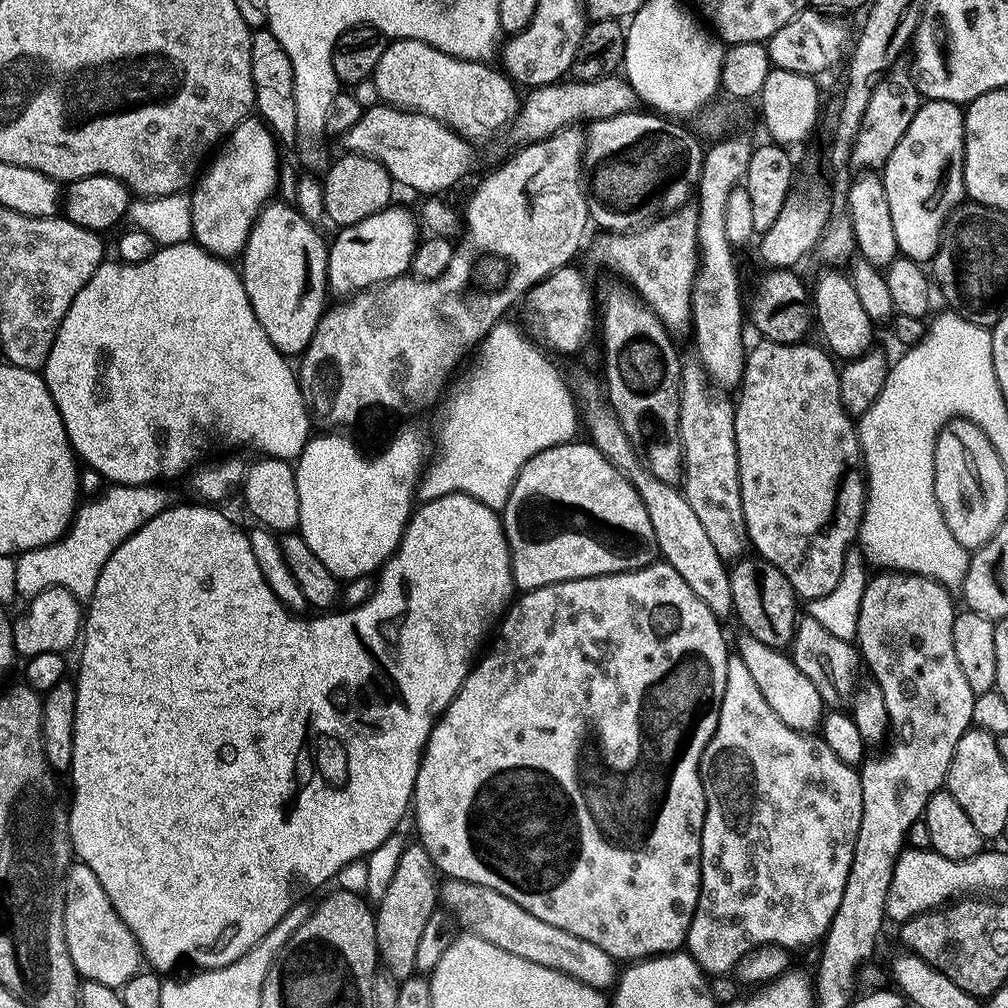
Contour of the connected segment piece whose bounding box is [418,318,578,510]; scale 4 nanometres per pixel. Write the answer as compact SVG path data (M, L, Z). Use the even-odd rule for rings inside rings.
M508 318L499 320L497 324L488 331L487 336L484 337L478 348L478 352L481 352L480 365L473 370L472 377L468 380L468 385L466 385L448 404L448 413L445 414L444 421L440 424L440 453L437 454L436 461L434 461L433 464L431 461L431 463L427 465L426 471L421 475L418 481L418 496L421 501L442 498L446 494L461 492L467 496L473 496L475 500L482 502L486 506L497 510L503 509L504 503L508 501L510 490L514 486L518 474L526 466L526 462L530 462L530 458L534 458L534 454L538 454L542 450L546 450L555 444L569 443L569 441L575 437L572 435L576 432L576 422L578 426L577 401L572 401L572 396L568 393L568 388L564 385L563 378L556 373L555 366L543 356L545 353L541 351L527 335L524 337L510 321L511 319Z

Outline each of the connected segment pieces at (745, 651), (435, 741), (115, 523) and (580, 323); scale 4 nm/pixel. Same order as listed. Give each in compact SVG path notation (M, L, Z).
M747 634L741 637L738 655L742 662L746 662L746 670L750 670L754 682L758 682L758 690L762 690L766 706L770 706L770 710L774 710L774 714L778 714L778 718L782 718L782 722L786 722L786 726L790 726L794 731L815 733L826 715L826 705L818 694L818 689L814 687L814 682L810 682L810 678L806 678L806 674L798 670L787 651L766 646Z
M653 562L633 572L619 572L609 576L558 582L550 586L535 588L532 592L523 593L505 611L499 621L498 631L495 633L495 636L497 635L496 641L493 642L492 649L488 653L485 651L473 663L472 670L462 682L458 694L452 699L446 711L441 714L439 720L436 721L428 739L428 745L424 748L424 756L420 760L416 788L412 792L411 807L414 812L416 808L416 832L420 835L417 836L419 843L423 844L424 849L430 854L430 858L436 863L437 873L448 878L465 880L466 883L481 884L496 890L522 906L524 910L528 910L530 914L534 914L535 918L540 918L543 922L558 927L559 930L569 931L570 934L574 934L580 939L600 946L606 954L612 956L617 962L646 960L649 956L663 956L669 952L683 949L700 893L700 835L706 818L706 798L704 797L704 787L700 781L700 759L702 758L702 750L706 750L706 746L718 726L722 694L726 690L726 678L728 677L730 649L728 649L727 642L724 641L724 632L720 626L722 626L721 621L711 612L710 607L706 606L706 602L702 602L702 599L694 594L693 590L690 590L690 586L686 584L686 580L678 574L678 571L665 562Z
M156 482L151 484L112 484L105 487L99 494L85 499L77 507L76 514L72 517L72 525L60 539L53 544L47 544L29 552L21 552L15 557L16 596L31 598L42 594L44 588L65 588L70 590L70 594L74 594L77 600L87 602L94 594L94 586L98 586L98 574L102 574L102 566L106 566L110 554L114 554L114 550L118 550L118 546L122 546L122 542L126 542L126 538L130 538L130 534L142 530L142 526L146 526L146 522L150 522L150 518L162 514L166 509L171 508L173 503L174 497L164 489L164 486Z
M576 266L554 270L546 279L528 289L526 299L528 324L533 332L531 335L545 349L553 348L556 352L580 352L587 346L588 339L592 336L592 292Z

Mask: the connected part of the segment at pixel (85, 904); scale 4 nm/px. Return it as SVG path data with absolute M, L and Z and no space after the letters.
M79 862L73 863L64 877L64 929L76 973L85 981L120 990L141 971L140 943L122 922L110 898L106 898L102 882L94 878L94 870Z

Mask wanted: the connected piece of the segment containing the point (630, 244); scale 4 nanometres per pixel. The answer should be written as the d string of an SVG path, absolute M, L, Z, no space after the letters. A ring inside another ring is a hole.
M685 206L663 217L662 222L653 222L645 227L637 228L634 232L618 232L615 234L601 235L601 240L597 242L596 248L600 251L600 260L608 268L613 268L618 275L621 276L623 283L627 285L631 291L635 292L645 304L651 308L652 312L664 324L665 328L673 334L679 334L684 327L692 324L692 287L696 281L696 270L700 266L700 243L698 242L698 211L695 207Z

